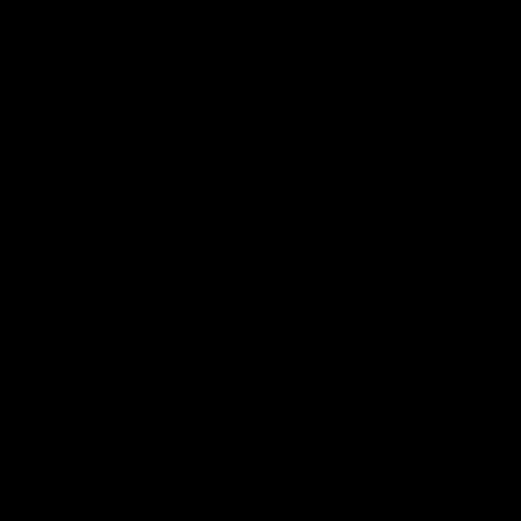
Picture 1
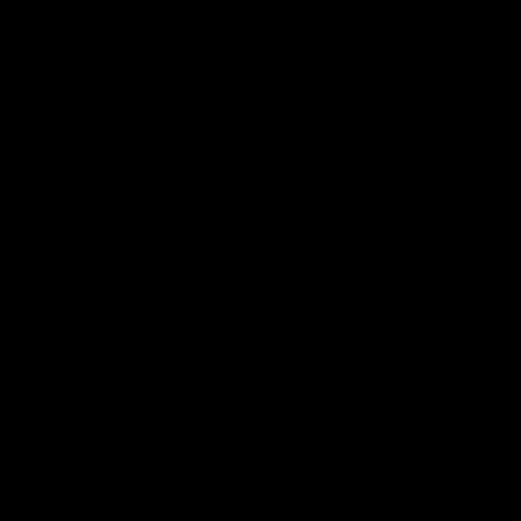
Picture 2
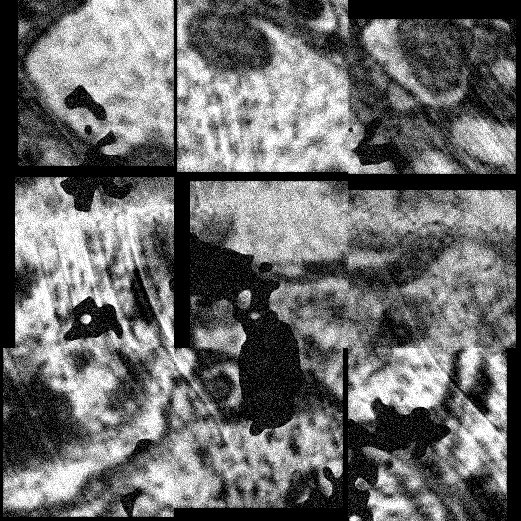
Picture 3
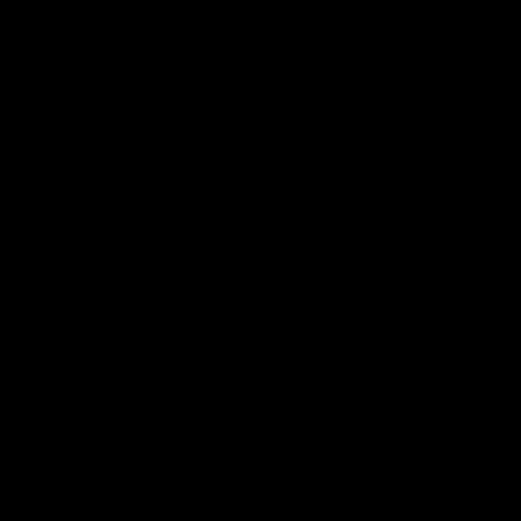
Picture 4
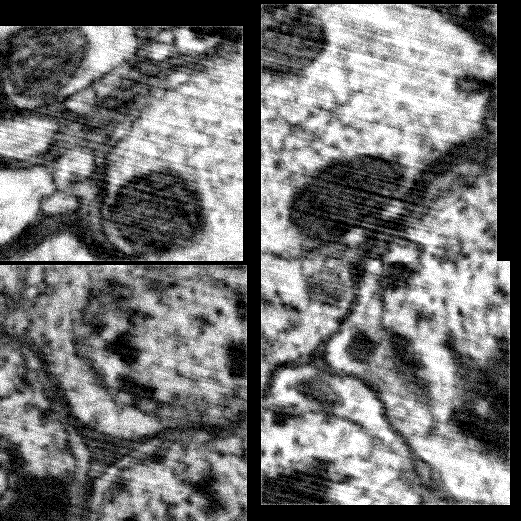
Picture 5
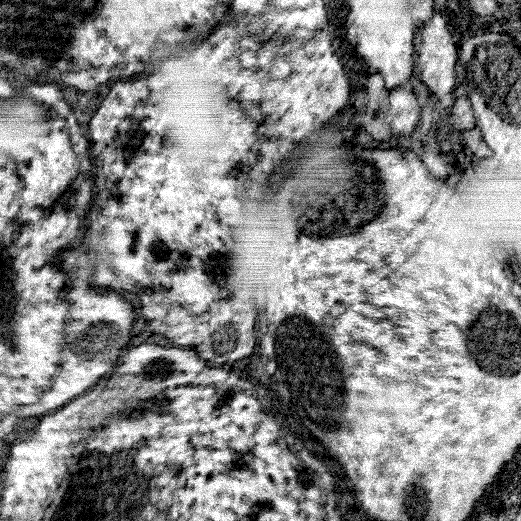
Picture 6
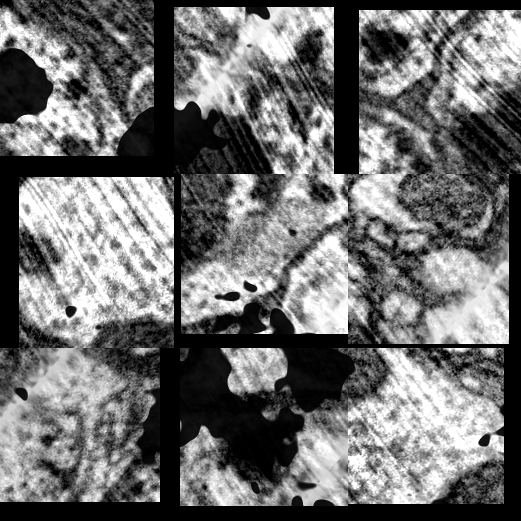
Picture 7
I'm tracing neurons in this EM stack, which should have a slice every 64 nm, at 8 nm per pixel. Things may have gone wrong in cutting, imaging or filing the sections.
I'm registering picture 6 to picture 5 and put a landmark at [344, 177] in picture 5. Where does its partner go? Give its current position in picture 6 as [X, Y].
[320, 358]

